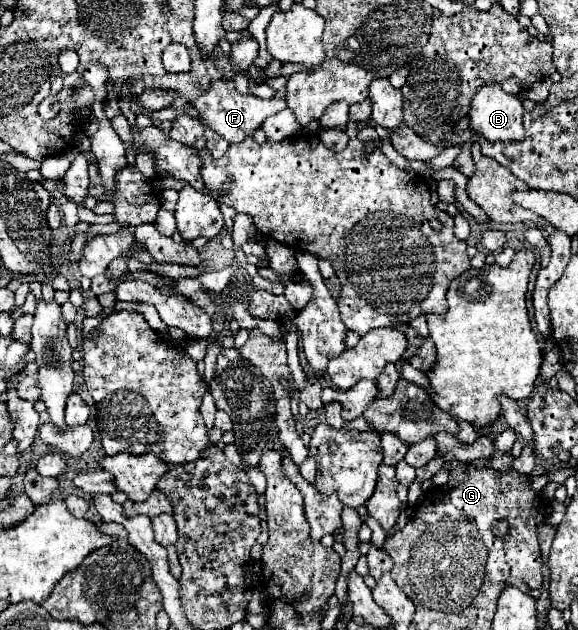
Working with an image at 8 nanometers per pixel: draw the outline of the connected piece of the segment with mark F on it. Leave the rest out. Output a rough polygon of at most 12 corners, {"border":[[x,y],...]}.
{"border":[[233,81],[193,99],[201,123],[229,143],[247,139],[285,99],[257,99]]}

